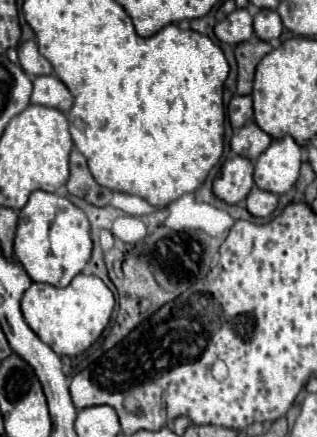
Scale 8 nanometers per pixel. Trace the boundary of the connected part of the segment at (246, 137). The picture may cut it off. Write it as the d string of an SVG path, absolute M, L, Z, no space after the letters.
M250 122L250 124L242 126L242 128L238 130L238 134L232 136L230 148L232 148L238 156L244 156L244 158L256 162L256 158L268 148L270 142L272 142L272 138L270 138L264 130L260 130L254 122Z

